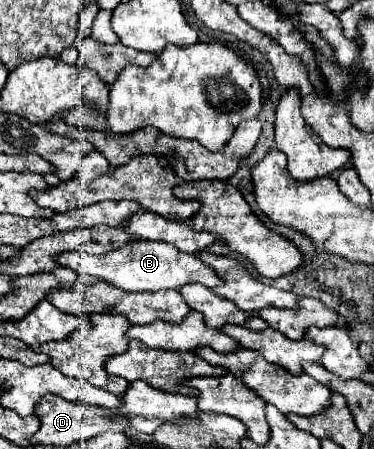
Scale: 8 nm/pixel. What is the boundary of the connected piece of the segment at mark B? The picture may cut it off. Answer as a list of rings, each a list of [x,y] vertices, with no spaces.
[[[140,240],[140,242],[132,242],[130,246],[124,246],[120,250],[102,254],[102,256],[92,256],[92,254],[82,254],[82,252],[68,252],[68,254],[60,254],[56,258],[62,266],[76,270],[78,274],[92,274],[96,278],[102,278],[104,282],[124,288],[124,290],[148,290],[148,292],[156,292],[156,290],[178,290],[186,284],[194,284],[200,282],[208,288],[216,288],[222,286],[222,280],[218,278],[218,274],[214,274],[214,270],[210,270],[210,266],[206,266],[206,262],[202,262],[198,258],[198,254],[186,254],[180,252],[176,246],[170,246],[166,242],[150,242],[150,240]]]

